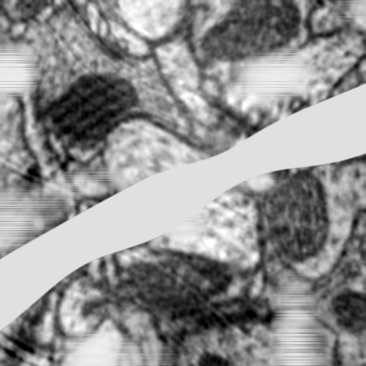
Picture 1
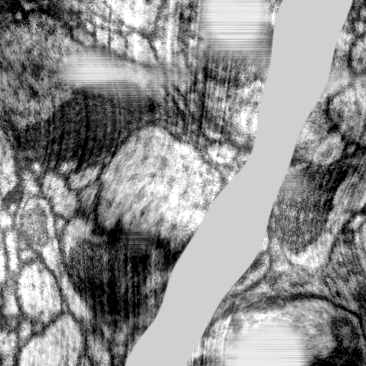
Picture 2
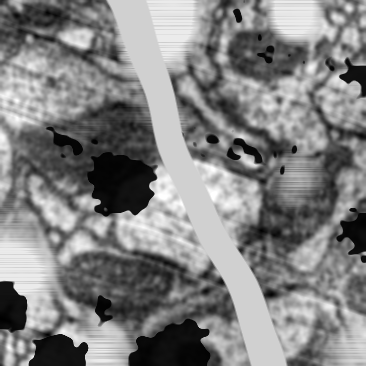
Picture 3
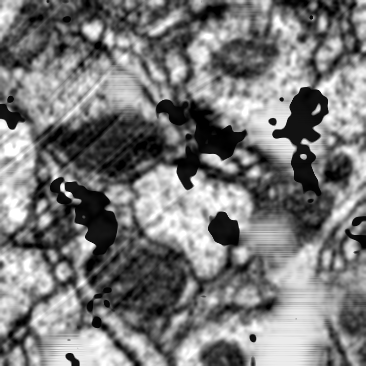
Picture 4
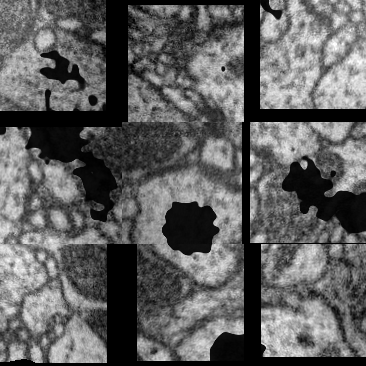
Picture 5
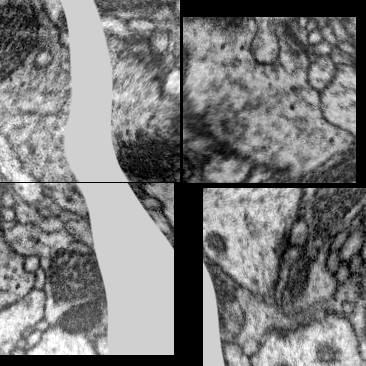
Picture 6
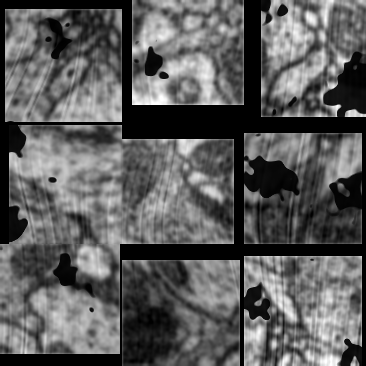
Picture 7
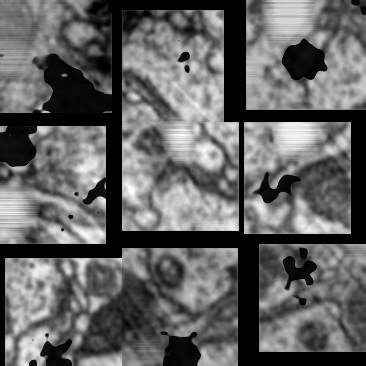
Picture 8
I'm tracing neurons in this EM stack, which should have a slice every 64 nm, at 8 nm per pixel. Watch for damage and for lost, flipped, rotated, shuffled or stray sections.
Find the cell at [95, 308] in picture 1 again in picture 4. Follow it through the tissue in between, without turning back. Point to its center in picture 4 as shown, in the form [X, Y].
[62, 313]

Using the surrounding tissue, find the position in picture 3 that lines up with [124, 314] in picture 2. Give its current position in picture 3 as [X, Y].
[144, 310]

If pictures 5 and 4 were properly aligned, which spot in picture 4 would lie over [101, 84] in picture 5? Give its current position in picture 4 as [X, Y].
[106, 97]

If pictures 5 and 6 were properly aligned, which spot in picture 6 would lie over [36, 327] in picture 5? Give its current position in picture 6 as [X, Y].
[7, 340]

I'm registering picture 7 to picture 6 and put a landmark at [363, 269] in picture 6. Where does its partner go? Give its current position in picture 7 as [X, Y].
[226, 7]

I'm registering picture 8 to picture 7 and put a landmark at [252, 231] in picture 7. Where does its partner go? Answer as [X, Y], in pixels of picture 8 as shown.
[257, 206]

